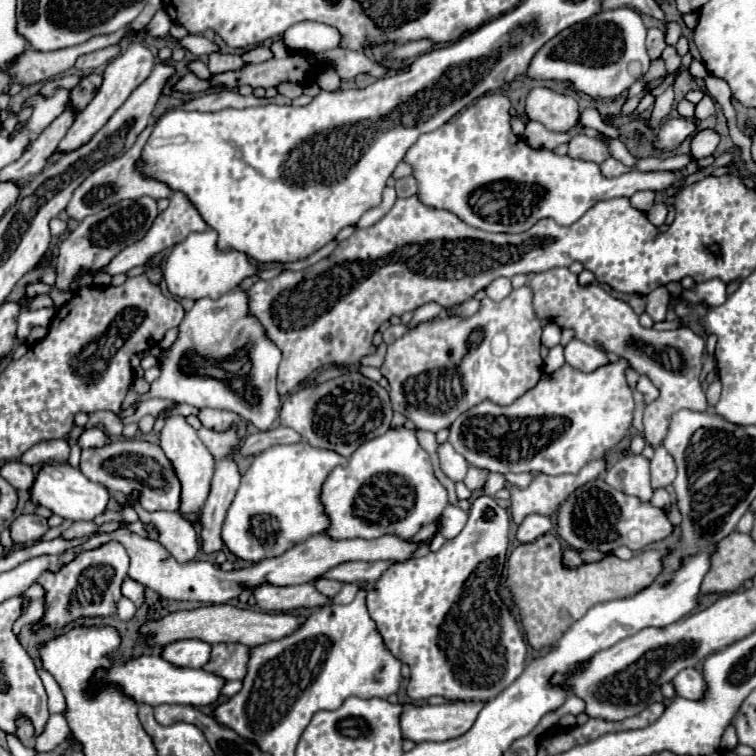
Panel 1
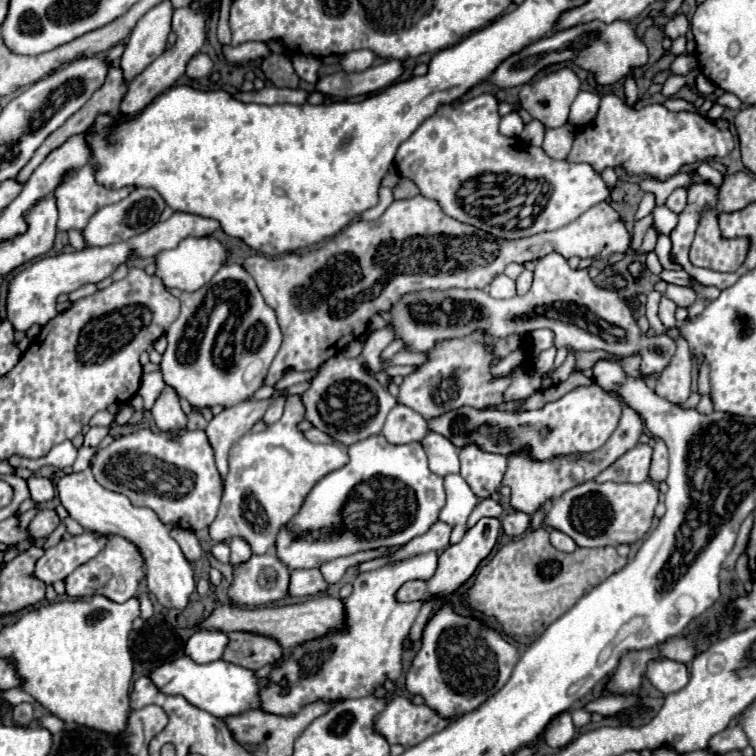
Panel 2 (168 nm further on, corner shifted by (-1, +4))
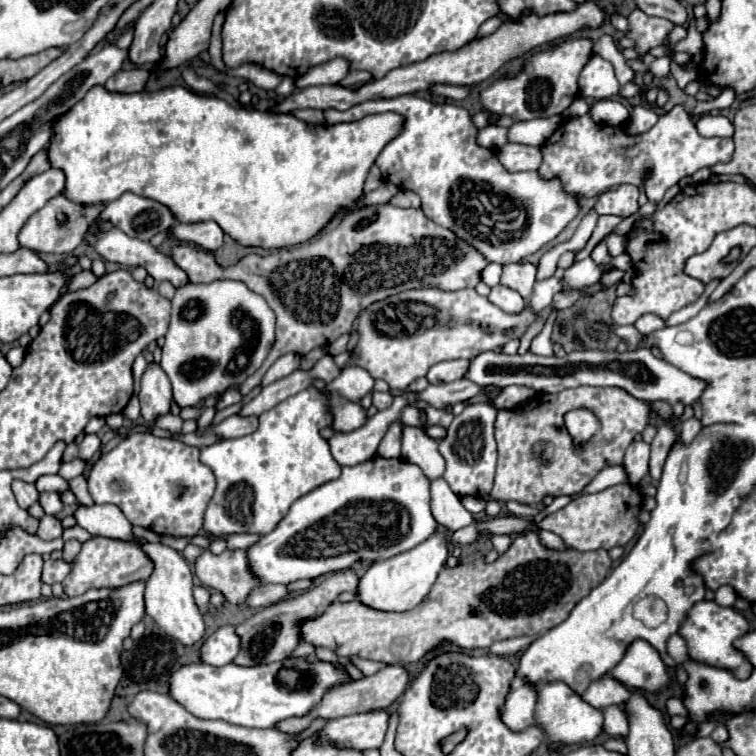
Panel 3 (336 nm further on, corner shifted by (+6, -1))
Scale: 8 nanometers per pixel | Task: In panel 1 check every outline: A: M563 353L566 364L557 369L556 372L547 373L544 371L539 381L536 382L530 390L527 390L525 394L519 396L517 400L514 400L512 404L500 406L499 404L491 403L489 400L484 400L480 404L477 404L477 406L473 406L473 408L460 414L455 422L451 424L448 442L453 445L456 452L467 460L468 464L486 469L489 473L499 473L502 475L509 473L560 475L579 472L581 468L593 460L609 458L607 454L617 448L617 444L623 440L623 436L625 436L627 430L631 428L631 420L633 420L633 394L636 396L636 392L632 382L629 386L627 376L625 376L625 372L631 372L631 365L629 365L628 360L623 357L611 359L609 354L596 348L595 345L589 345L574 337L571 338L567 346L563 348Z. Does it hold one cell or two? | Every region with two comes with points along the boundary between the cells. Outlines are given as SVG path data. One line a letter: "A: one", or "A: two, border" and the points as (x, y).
A: two, border (611, 359), (591, 371), (582, 371), (566, 363)

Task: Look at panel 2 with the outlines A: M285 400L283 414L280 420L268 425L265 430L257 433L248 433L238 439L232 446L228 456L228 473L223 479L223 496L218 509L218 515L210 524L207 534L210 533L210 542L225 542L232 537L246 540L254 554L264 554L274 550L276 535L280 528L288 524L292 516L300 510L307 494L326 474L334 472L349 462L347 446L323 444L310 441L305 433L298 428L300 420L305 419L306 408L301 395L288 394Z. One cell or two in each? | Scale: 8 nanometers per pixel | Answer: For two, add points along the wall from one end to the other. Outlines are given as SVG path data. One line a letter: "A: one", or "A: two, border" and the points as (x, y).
A: one

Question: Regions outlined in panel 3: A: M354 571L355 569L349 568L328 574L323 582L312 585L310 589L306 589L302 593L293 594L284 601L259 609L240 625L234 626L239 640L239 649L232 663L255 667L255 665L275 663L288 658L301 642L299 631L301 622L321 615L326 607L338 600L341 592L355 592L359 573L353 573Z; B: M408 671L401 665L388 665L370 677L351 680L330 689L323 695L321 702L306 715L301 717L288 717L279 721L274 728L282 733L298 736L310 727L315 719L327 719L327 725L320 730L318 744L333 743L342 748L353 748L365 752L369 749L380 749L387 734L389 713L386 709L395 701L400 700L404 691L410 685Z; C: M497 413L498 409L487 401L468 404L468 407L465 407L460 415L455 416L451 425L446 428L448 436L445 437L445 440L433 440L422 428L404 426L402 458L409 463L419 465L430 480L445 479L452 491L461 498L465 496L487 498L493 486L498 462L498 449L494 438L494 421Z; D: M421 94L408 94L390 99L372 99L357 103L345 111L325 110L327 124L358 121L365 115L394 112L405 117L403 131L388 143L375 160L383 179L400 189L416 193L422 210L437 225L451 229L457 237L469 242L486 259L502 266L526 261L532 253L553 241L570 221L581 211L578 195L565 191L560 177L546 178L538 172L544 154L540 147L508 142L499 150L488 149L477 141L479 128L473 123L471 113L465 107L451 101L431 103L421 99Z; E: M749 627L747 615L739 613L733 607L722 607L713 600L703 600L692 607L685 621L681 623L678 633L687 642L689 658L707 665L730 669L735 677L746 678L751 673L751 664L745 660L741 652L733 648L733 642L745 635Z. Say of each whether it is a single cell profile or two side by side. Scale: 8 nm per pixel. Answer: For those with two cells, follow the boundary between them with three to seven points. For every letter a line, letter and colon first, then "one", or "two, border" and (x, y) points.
A: one
B: two, border (385, 710), (369, 710), (367, 712), (338, 716), (328, 720)
C: two, border (437, 440), (438, 451), (445, 462), (442, 478)
D: two, border (496, 150), (495, 152), (500, 162), (506, 168), (515, 171), (537, 171)
E: one

